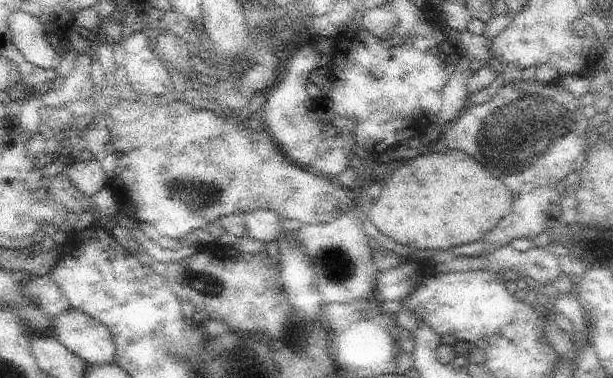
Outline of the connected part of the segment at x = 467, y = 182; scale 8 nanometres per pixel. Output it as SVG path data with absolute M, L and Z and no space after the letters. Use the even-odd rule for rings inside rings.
M423 149L420 151L420 154L413 159L408 159L407 161L396 164L391 172L391 175L388 177L388 180L384 183L381 194L379 197L373 201L373 205L369 210L368 214L365 217L370 218L372 224L376 226L382 234L389 236L392 240L399 242L402 246L409 246L412 248L422 248L422 250L428 249L437 249L437 250L448 250L457 247L458 245L465 245L468 243L475 243L477 240L480 240L485 234L488 234L496 224L498 224L507 214L510 214L510 211L513 207L513 198L512 193L509 188L504 186L504 182L500 182L498 178L492 178L476 160L474 160L468 154L463 153L458 149L446 149L446 152L436 153L431 152L428 149Z

